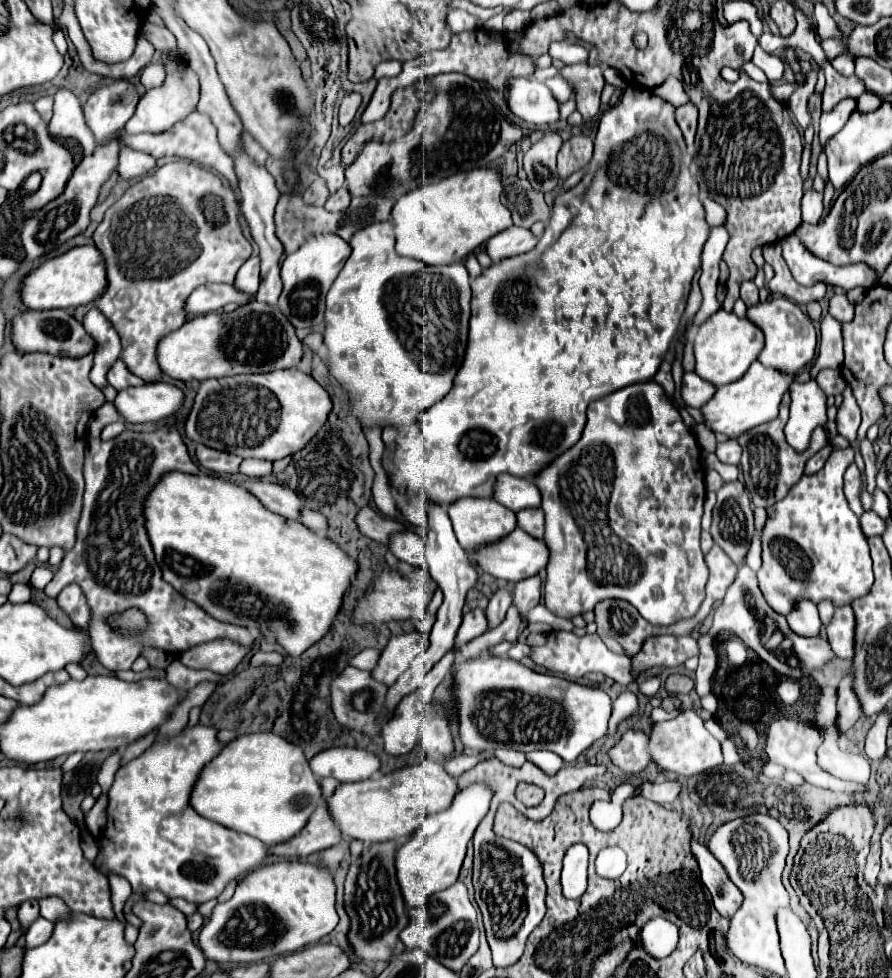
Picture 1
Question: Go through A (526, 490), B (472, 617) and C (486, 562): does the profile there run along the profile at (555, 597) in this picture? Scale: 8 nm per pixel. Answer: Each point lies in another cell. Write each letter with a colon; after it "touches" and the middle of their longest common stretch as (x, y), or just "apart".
A: touches (538, 490)
B: apart
C: touches (549, 552)

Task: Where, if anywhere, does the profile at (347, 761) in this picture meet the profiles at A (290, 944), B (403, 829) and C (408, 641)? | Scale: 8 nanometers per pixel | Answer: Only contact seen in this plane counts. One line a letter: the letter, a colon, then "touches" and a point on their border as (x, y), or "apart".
A: apart
B: touches (359, 780)
C: apart

